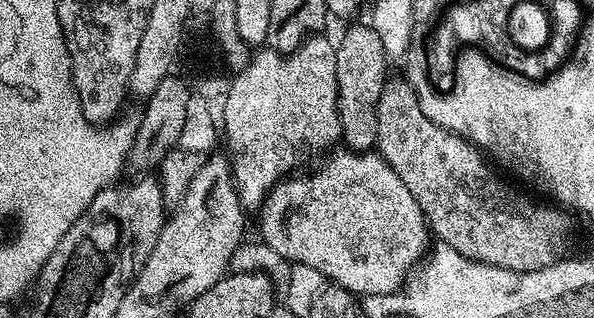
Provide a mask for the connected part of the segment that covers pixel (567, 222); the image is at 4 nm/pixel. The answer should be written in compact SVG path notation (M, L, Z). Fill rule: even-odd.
M391 78L383 85L377 102L377 151L417 198L434 239L453 246L457 254L518 272L553 266L568 255L576 217L562 207L538 204L506 184L494 167L487 168L488 157L474 144L425 118L406 79Z

